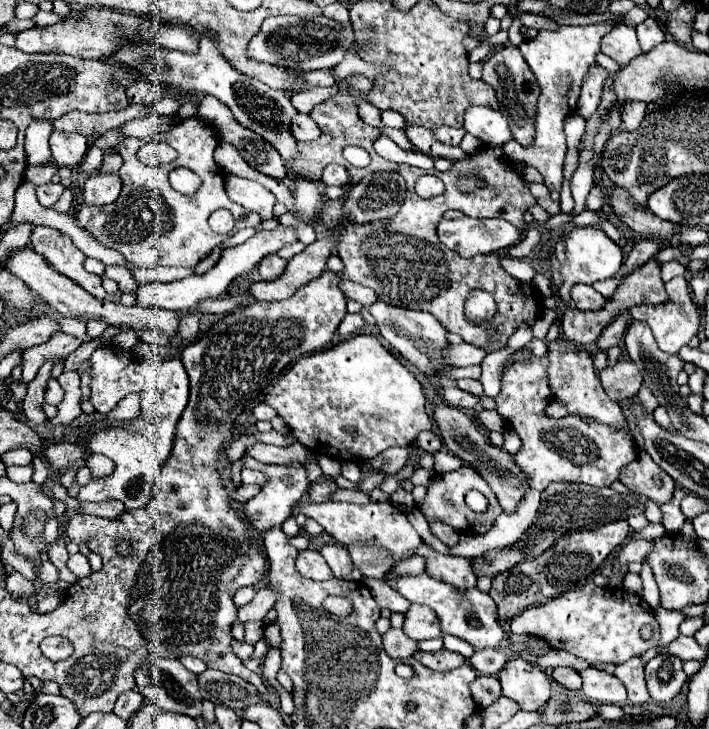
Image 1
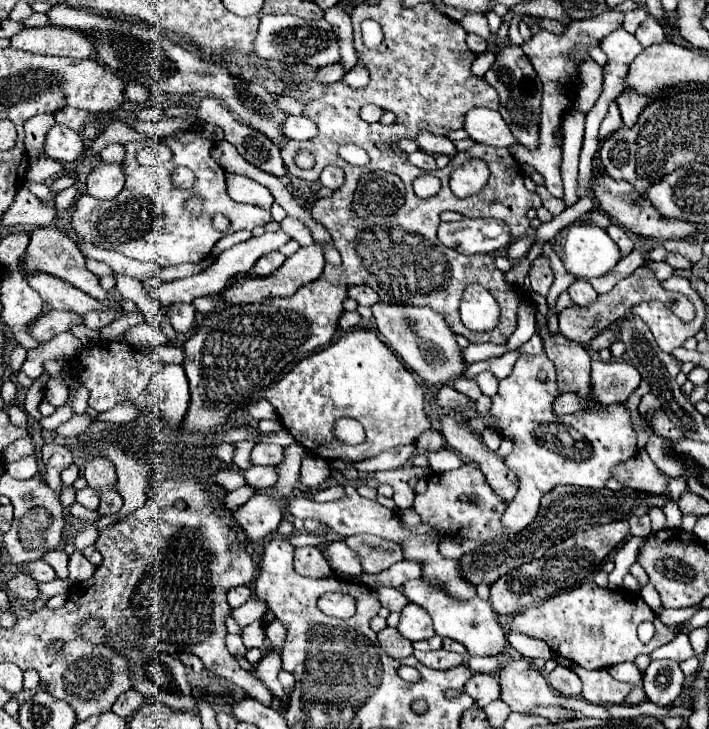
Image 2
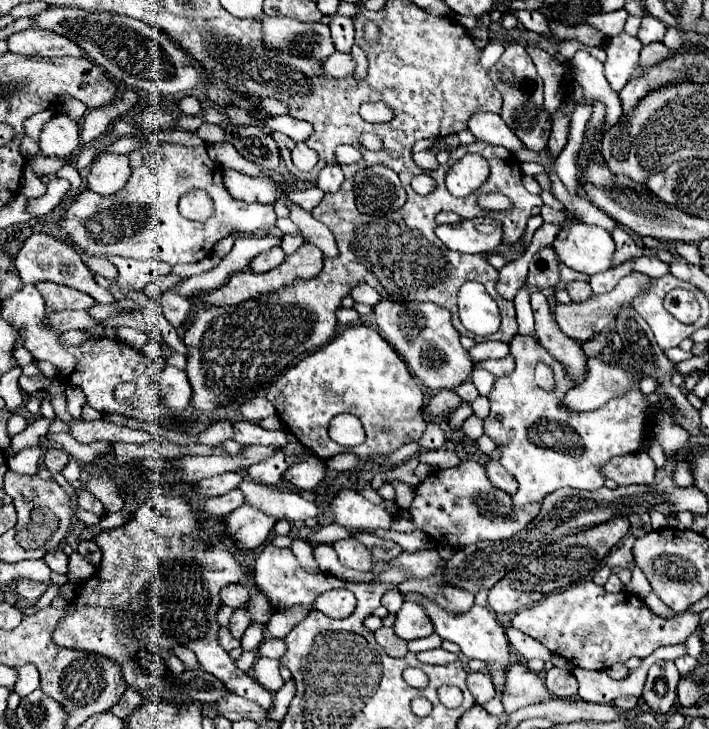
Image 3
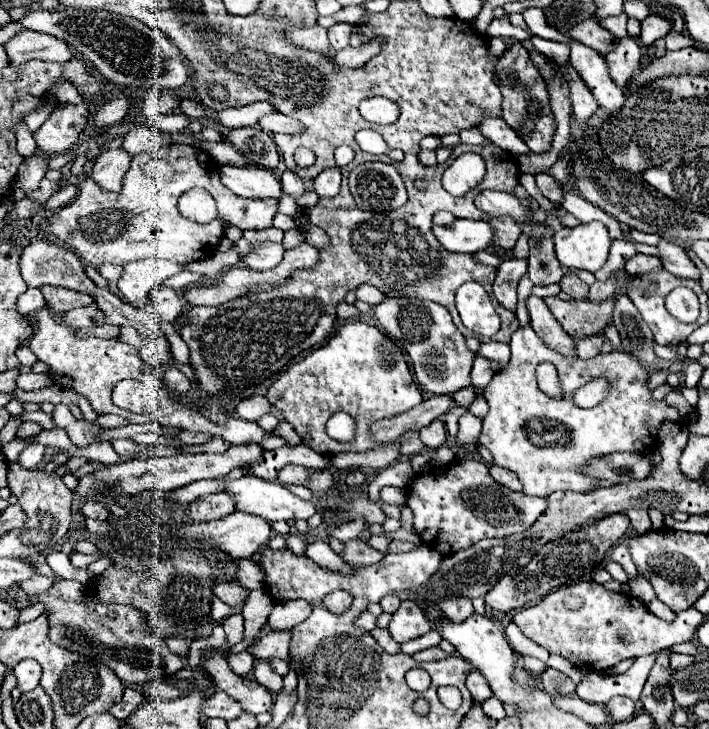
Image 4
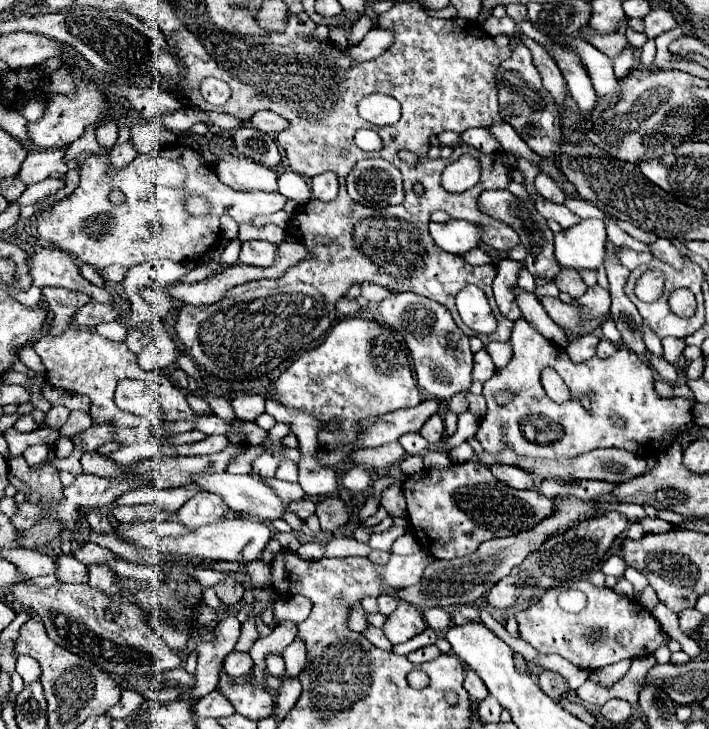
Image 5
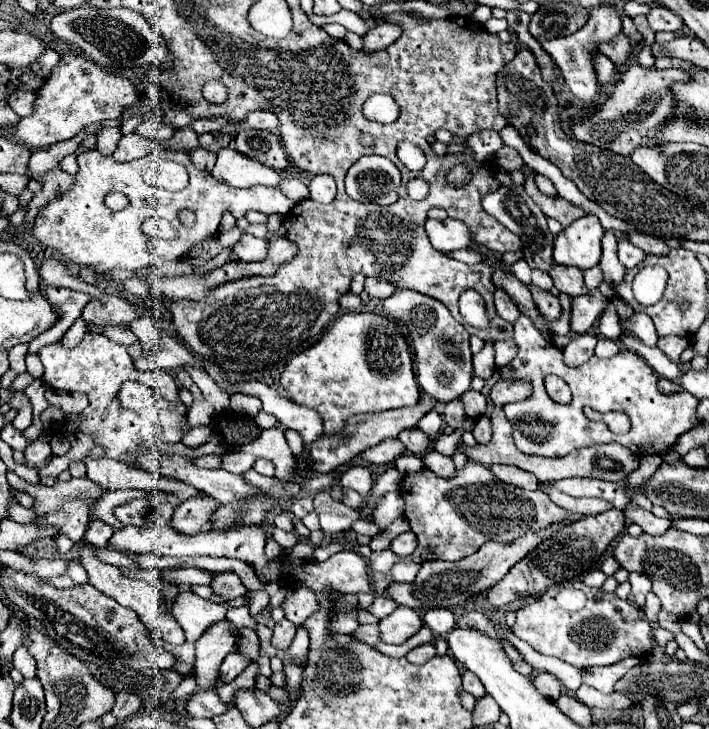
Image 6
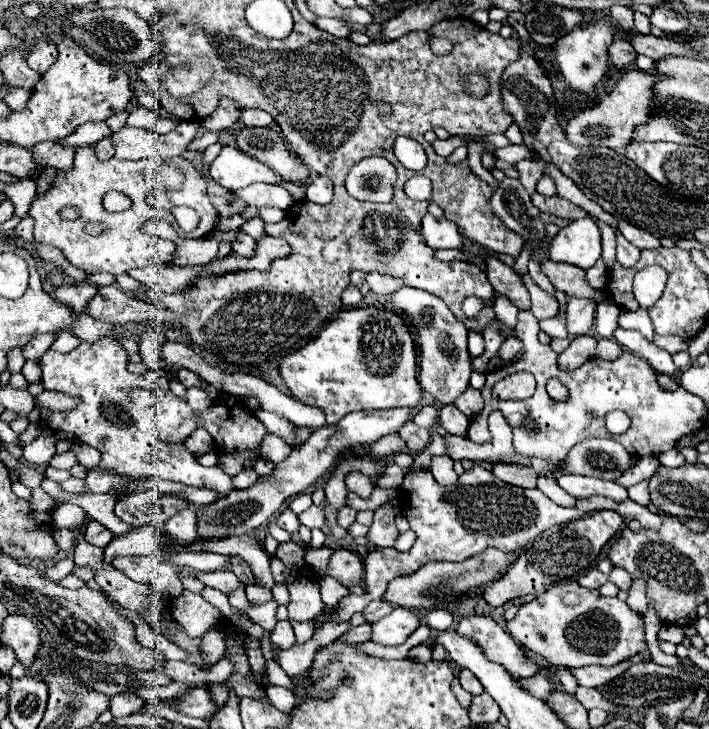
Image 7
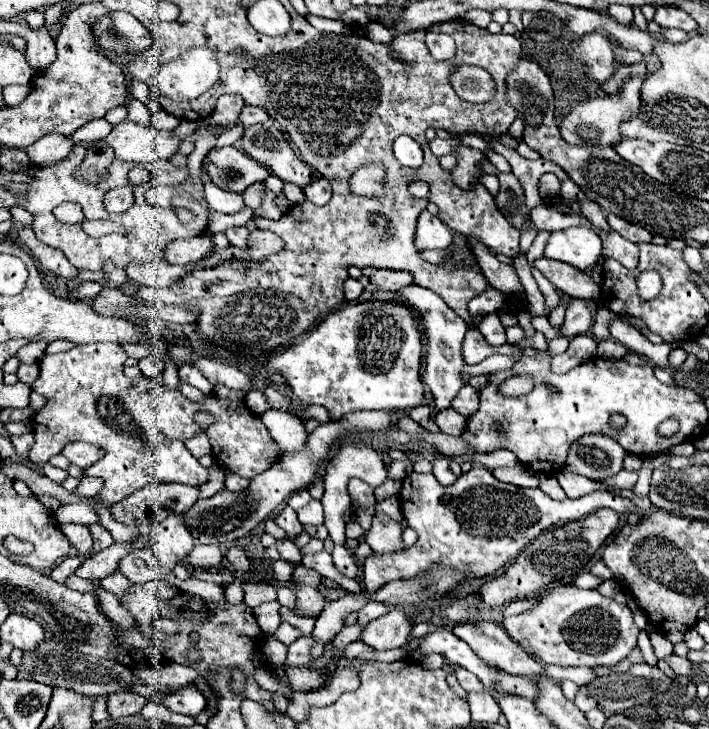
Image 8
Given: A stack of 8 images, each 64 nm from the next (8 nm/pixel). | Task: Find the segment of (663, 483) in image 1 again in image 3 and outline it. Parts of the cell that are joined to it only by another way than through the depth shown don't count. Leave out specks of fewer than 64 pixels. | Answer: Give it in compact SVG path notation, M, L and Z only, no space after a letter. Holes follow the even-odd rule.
M640 450L636 454L616 456L608 460L600 472L604 478L612 478L620 486L652 484L656 466L652 464L652 458L646 454L646 450Z

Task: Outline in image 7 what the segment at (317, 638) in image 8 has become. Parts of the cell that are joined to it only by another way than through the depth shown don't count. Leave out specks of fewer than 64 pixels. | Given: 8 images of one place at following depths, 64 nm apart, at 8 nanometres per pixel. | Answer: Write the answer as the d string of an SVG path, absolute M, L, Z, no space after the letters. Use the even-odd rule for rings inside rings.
M474 464L470 470L466 470L458 478L458 482L452 486L440 486L434 480L432 472L428 470L408 472L402 484L402 510L410 522L410 528L418 536L414 546L408 552L398 552L390 548L376 548L368 552L368 556L364 558L366 594L344 596L338 602L338 608L334 612L320 614L318 626L324 626L326 622L336 622L336 624L348 622L350 616L354 612L362 612L370 600L382 598L390 580L398 576L408 576L430 560L462 562L466 558L482 554L490 546L500 548L502 552L516 552L520 548L526 548L530 542L534 542L534 538L540 536L544 530L582 518L584 514L594 510L614 510L622 514L626 520L636 518L646 528L660 526L660 514L652 514L648 508L632 502L630 498L624 502L616 502L606 496L590 496L590 498L578 500L576 506L572 508L564 508L554 504L538 488L526 490L526 488L518 488L512 484L504 484L502 480L496 480L496 476L480 464Z

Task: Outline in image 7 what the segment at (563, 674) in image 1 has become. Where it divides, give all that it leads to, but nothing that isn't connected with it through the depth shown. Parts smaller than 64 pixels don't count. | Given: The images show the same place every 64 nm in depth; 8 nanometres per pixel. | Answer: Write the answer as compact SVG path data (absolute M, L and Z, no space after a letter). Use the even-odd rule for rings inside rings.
M536 674L532 678L518 678L518 682L526 692L530 692L532 696L536 696L540 700L546 700L548 692L552 692L552 688L556 688L556 684L546 674Z

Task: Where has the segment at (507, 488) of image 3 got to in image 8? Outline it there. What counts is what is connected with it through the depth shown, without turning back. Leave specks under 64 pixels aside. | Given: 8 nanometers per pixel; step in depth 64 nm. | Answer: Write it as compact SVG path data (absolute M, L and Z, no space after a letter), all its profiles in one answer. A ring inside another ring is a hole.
M522 464L514 466L514 468L494 468L492 474L500 480L500 482L508 482L514 486L522 486L522 488L538 488L538 472L532 472L532 468L524 468Z

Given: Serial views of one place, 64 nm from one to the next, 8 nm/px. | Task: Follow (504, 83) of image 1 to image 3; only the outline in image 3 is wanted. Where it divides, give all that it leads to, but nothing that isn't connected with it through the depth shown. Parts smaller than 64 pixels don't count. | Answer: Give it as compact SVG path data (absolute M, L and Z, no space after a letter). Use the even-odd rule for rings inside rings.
M508 44L500 60L490 68L490 78L500 90L504 104L502 104L502 120L508 124L508 128L524 142L524 146L532 152L540 152L548 146L548 136L552 130L550 114L544 108L542 98L542 80L532 64L532 58L528 56L526 48L522 44Z

